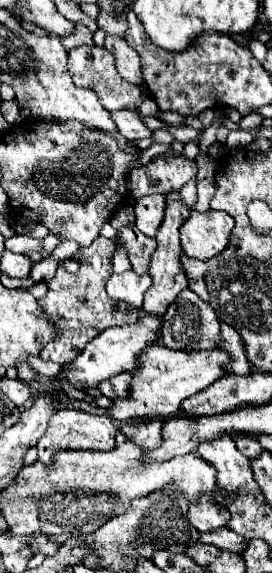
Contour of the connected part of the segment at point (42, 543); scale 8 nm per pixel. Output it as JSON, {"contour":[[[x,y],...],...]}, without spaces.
{"contour":[[[38,534],[34,538],[32,538],[27,545],[32,550],[32,556],[37,553],[43,553],[46,556],[53,556],[56,554],[59,545],[56,543],[48,542],[47,536],[44,534]]]}

